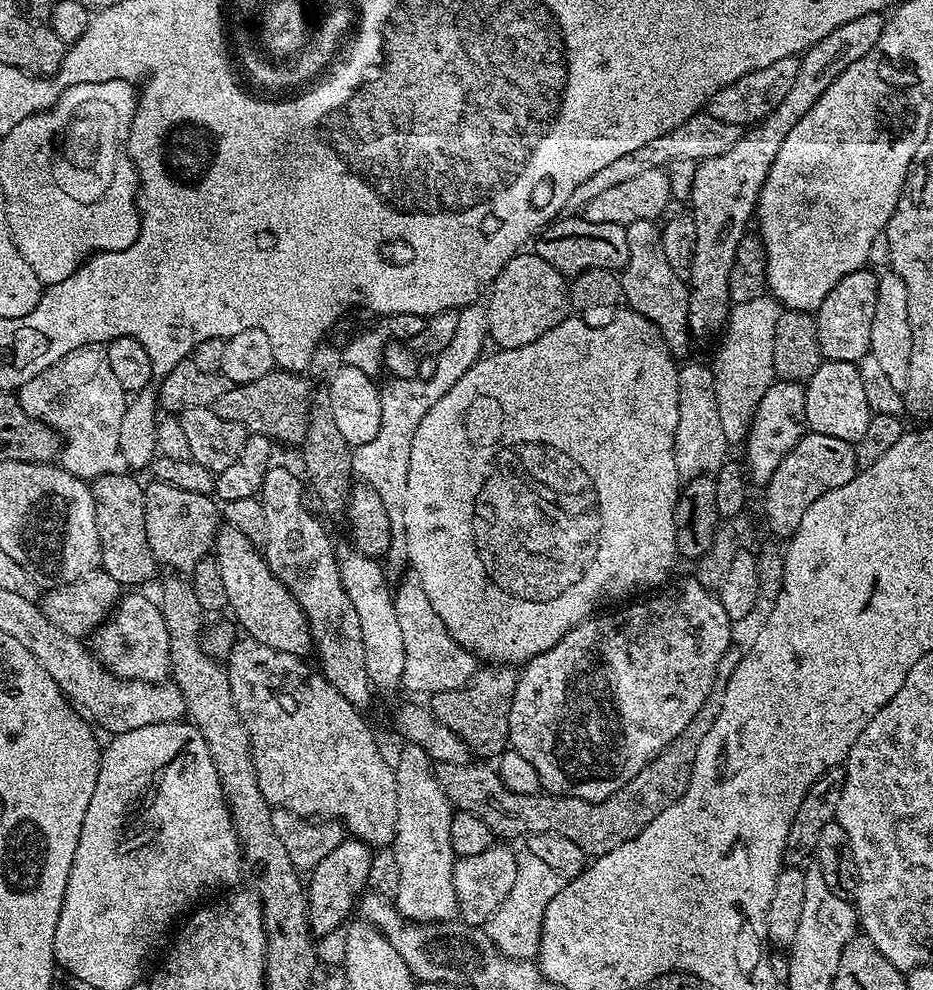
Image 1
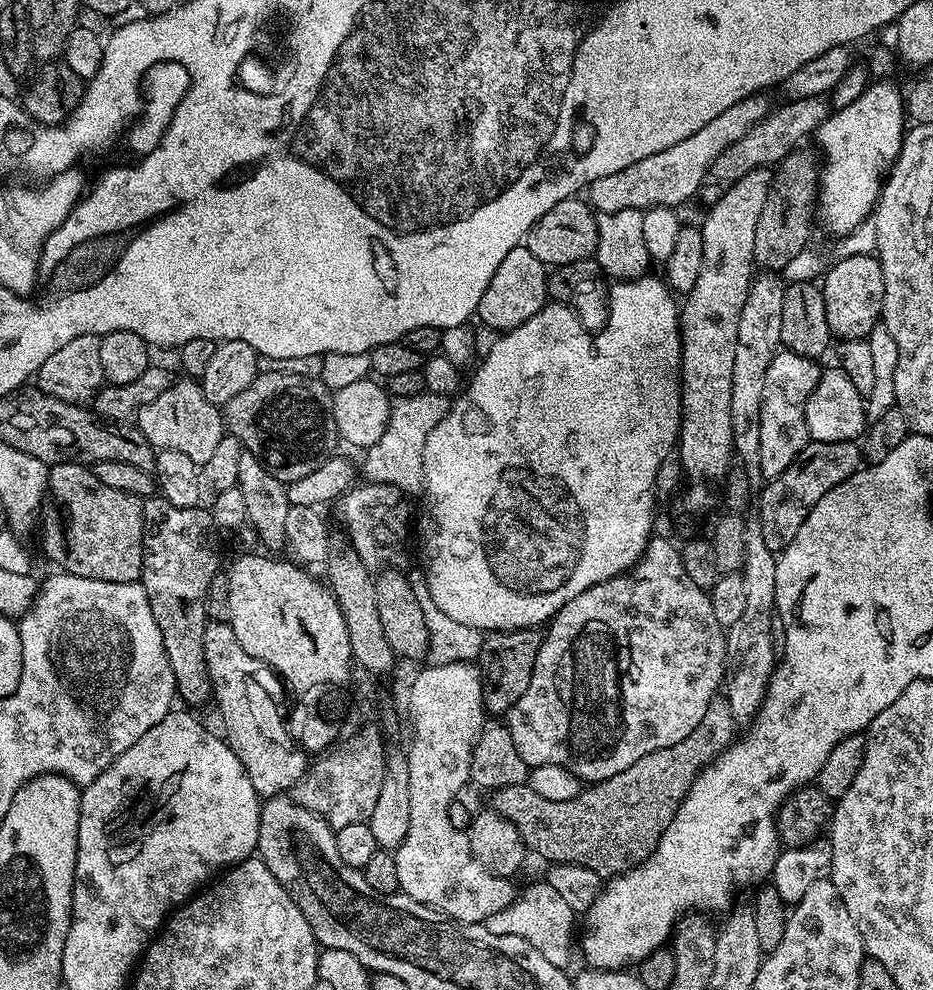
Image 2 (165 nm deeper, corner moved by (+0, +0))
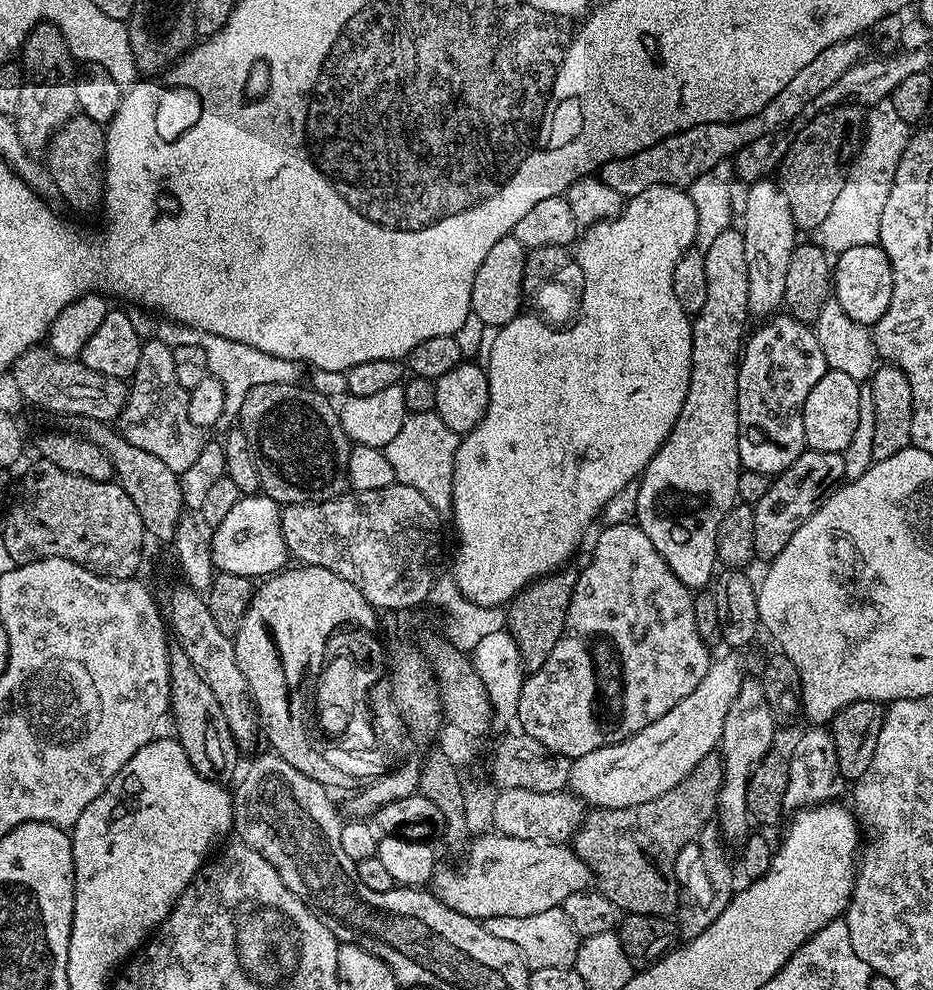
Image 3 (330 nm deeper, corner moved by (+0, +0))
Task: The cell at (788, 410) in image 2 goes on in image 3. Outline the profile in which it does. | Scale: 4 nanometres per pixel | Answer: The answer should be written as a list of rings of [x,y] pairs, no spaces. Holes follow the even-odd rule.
[[[773,314],[757,324],[760,325],[751,329],[740,353],[738,458],[743,471],[775,478],[782,470],[786,470],[786,466],[790,466],[790,462],[794,462],[794,458],[798,458],[806,450],[802,430],[802,406],[806,406],[806,394],[814,390],[818,378],[822,378],[822,374],[826,374],[829,367],[822,355],[822,346],[818,346],[815,331],[801,320],[787,314]]]

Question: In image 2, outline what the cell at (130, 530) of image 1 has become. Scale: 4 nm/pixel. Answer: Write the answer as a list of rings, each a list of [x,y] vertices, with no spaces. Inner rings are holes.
[[[53,464],[48,469],[47,500],[39,517],[38,533],[44,540],[52,539],[52,560],[57,569],[74,574],[78,578],[94,578],[102,582],[122,582],[123,584],[134,584],[139,581],[142,570],[142,534],[144,533],[144,500],[134,494],[126,494],[126,490],[113,490],[103,482],[94,478],[91,467],[83,464]]]

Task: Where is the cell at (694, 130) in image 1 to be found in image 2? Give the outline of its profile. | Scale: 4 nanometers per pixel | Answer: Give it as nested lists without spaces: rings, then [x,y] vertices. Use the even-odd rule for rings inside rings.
[[[823,96],[798,98],[784,102],[781,108],[773,107],[768,115],[755,124],[742,138],[738,138],[732,146],[726,146],[722,154],[712,164],[711,175],[721,182],[731,182],[750,174],[750,170],[759,168],[771,169],[789,156],[793,150],[801,147],[804,140],[813,135],[820,123],[828,116],[830,104]]]

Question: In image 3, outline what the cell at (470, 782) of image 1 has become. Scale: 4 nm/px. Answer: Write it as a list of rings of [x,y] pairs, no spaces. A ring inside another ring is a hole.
[[[713,754],[702,758],[698,766],[674,790],[666,790],[658,798],[650,798],[650,802],[642,802],[638,806],[625,808],[597,808],[585,815],[583,822],[572,837],[571,847],[586,862],[592,872],[598,891],[624,914],[646,914],[647,916],[671,917],[678,903],[678,889],[674,866],[682,846],[702,831],[708,820],[717,815],[716,801],[720,799],[720,777],[722,775],[722,760]]]

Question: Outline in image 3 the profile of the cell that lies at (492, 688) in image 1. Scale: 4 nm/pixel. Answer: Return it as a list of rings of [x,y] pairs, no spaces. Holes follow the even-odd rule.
[[[565,566],[559,572],[552,572],[549,576],[543,576],[541,580],[526,585],[507,605],[506,630],[518,646],[525,673],[537,672],[542,662],[546,662],[550,650],[554,650],[564,629],[577,575],[575,567],[572,569],[572,566]]]

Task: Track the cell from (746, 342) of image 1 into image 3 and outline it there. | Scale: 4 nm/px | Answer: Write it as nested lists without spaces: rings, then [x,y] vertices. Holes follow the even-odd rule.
[[[889,98],[871,105],[867,109],[864,122],[864,138],[855,160],[848,166],[848,177],[842,182],[842,190],[830,214],[814,229],[815,243],[829,254],[839,254],[854,246],[870,246],[880,243],[880,223],[898,162],[906,150],[909,140],[914,135],[913,129],[902,122],[894,102]]]

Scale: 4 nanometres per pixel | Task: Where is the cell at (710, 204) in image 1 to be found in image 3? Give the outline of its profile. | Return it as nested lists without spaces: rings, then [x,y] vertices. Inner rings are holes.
[[[740,230],[720,232],[710,246],[703,249],[706,262],[706,302],[692,320],[692,369],[690,390],[682,402],[682,414],[674,422],[674,430],[650,458],[638,481],[637,512],[635,523],[650,538],[654,550],[670,566],[673,574],[689,590],[700,590],[713,579],[712,567],[717,567],[716,535],[722,518],[738,503],[738,478],[742,471],[738,458],[738,370],[740,353],[749,327],[750,274],[746,266],[744,233]]]

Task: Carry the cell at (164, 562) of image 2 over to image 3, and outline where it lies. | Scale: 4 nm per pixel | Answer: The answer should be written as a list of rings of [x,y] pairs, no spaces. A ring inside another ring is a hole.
[[[178,646],[168,649],[170,662],[170,720],[176,723],[175,739],[180,741],[182,750],[190,758],[195,768],[207,776],[209,780],[219,781],[220,776],[228,776],[236,768],[236,752],[238,745],[232,737],[230,726],[226,722],[226,714],[222,714],[222,702],[214,698],[214,690],[206,686],[206,678],[194,670],[194,662],[186,658],[186,654]]]

